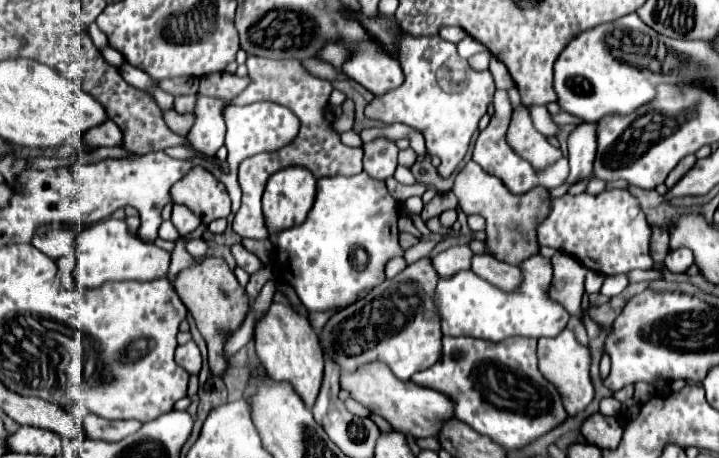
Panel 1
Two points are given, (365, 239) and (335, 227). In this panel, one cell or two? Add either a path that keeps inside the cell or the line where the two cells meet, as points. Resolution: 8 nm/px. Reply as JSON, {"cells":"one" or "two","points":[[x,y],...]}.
{"cells":"one","points":[[349,234]]}

